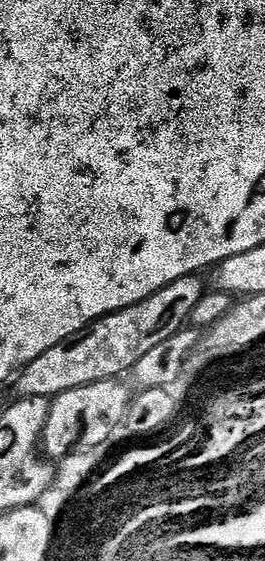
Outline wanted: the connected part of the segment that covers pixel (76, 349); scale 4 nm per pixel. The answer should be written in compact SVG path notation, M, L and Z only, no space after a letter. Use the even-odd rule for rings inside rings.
M197 274L179 278L163 286L163 290L143 298L143 302L101 316L83 331L59 342L59 346L51 346L51 350L39 354L39 358L16 373L16 395L21 398L52 398L91 382L124 377L135 366L135 362L143 358L143 354L148 354L154 346L159 346L159 342L167 342L167 338L176 336L189 324L191 310L195 310L199 298L203 298L207 291L207 285L201 279Z

